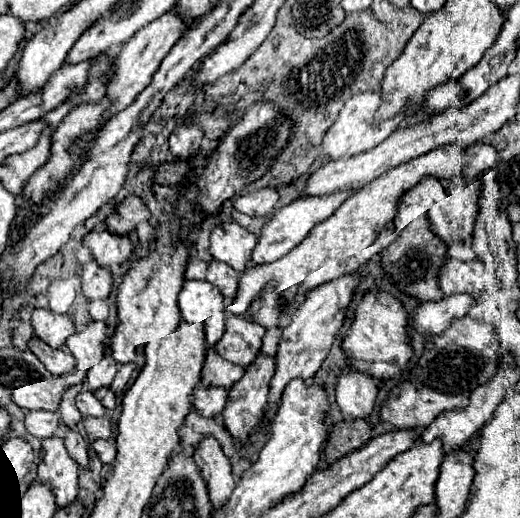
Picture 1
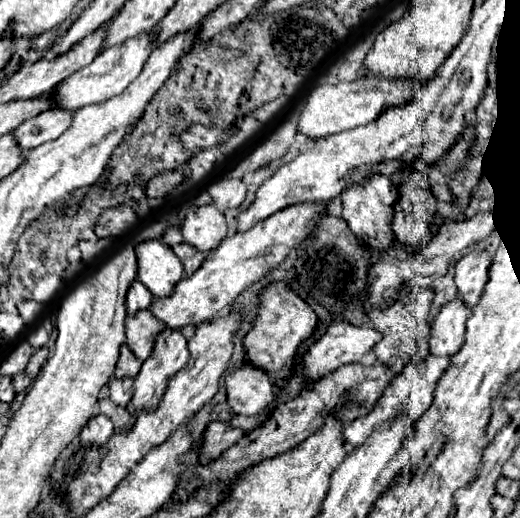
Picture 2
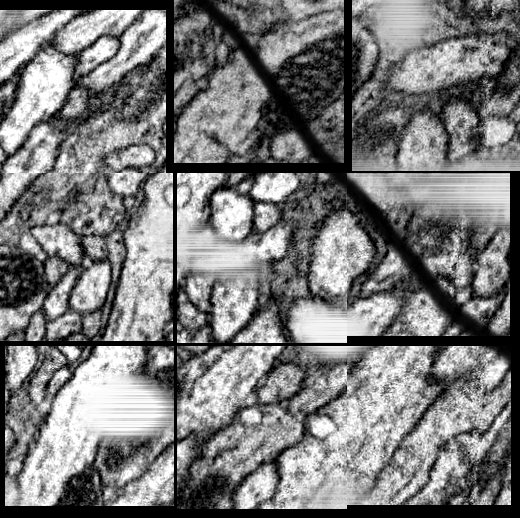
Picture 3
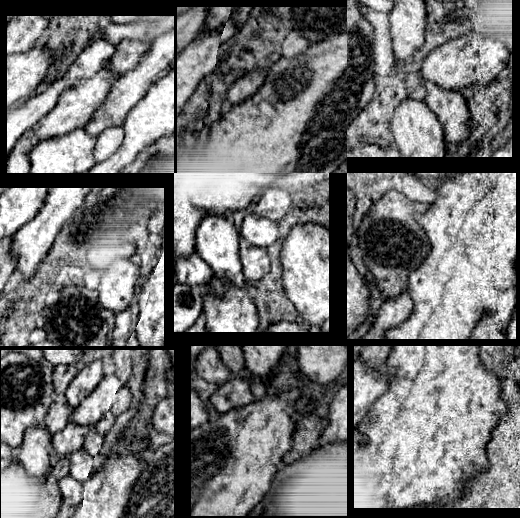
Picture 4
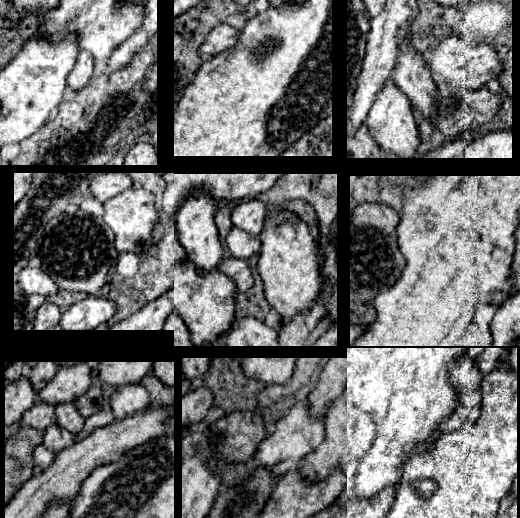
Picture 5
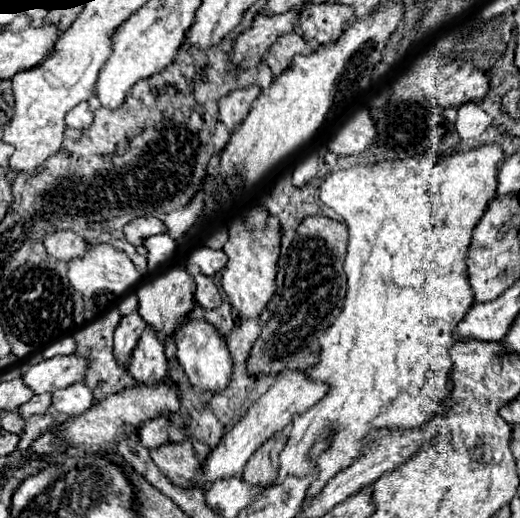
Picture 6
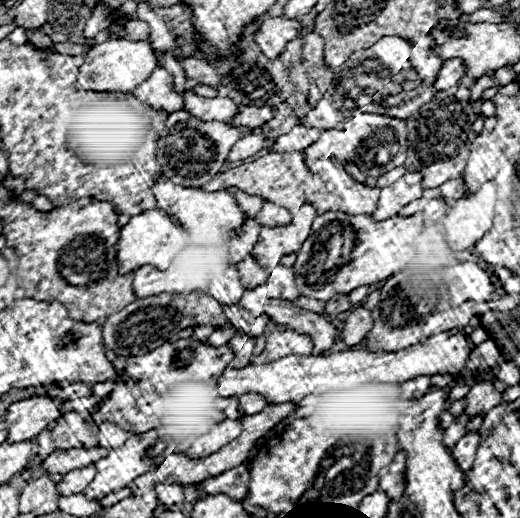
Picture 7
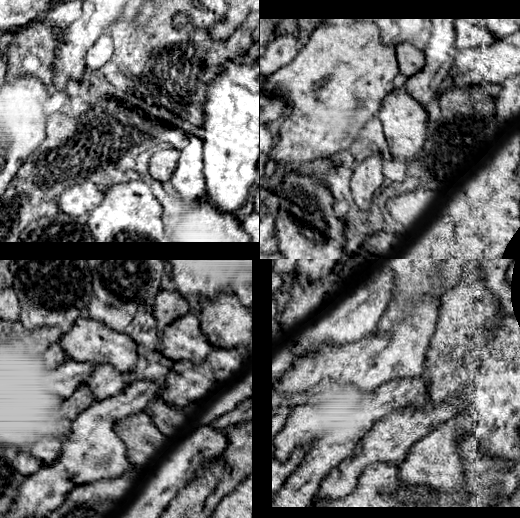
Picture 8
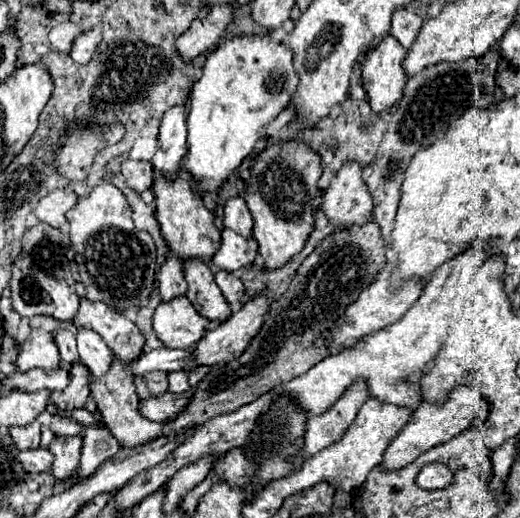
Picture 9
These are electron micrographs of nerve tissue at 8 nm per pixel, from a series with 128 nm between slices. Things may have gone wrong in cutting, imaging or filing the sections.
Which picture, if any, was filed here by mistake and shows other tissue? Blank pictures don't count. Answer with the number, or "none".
7

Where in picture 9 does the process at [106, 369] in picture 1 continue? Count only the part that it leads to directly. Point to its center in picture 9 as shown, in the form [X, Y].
[25, 438]

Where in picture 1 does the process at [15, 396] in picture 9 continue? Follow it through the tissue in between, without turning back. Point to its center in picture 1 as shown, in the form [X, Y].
[86, 347]

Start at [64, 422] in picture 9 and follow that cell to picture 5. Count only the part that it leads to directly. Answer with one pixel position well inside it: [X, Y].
[68, 418]

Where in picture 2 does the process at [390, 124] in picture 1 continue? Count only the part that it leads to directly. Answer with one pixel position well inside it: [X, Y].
[330, 110]

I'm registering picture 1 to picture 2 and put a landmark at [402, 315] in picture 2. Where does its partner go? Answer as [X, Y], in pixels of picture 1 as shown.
[484, 283]

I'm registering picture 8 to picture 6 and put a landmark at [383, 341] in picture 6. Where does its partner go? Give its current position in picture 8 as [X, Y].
[423, 278]

